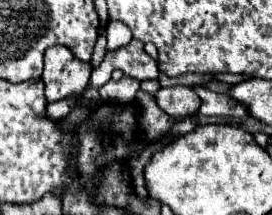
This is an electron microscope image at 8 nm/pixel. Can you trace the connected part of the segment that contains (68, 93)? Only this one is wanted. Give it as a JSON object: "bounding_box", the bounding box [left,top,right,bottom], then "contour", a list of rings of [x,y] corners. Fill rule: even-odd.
{"bounding_box":[41,47,91,103],"contour":[[[49,47],[49,51],[45,51],[45,71],[41,79],[45,83],[45,99],[49,103],[81,95],[89,85],[89,75],[91,65],[77,63],[69,49]]]}

